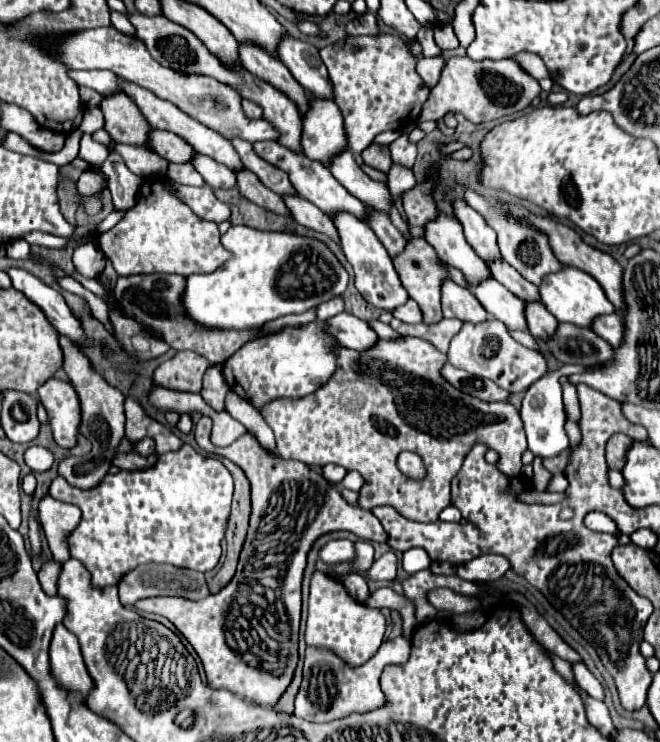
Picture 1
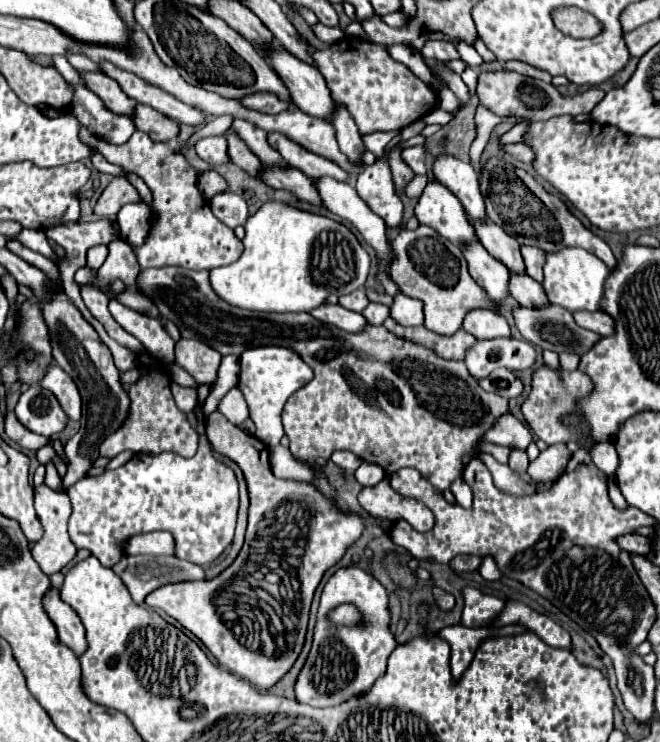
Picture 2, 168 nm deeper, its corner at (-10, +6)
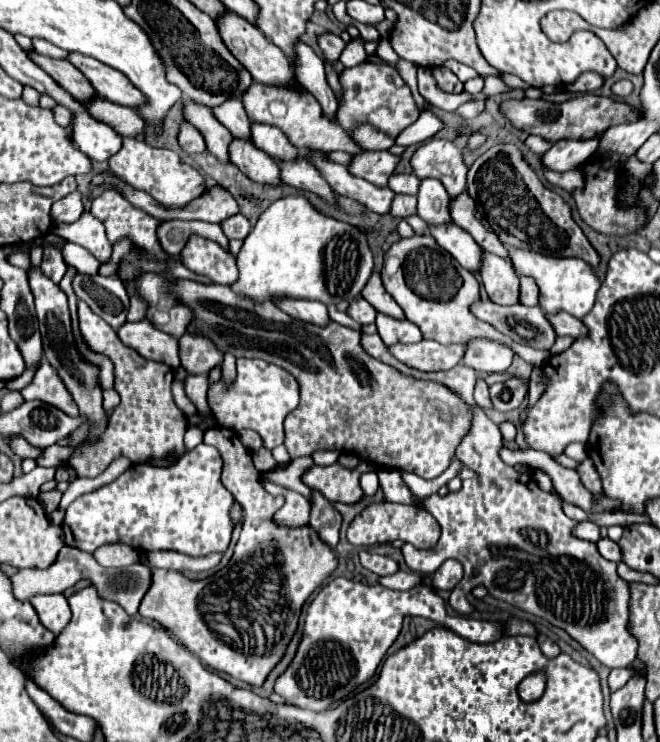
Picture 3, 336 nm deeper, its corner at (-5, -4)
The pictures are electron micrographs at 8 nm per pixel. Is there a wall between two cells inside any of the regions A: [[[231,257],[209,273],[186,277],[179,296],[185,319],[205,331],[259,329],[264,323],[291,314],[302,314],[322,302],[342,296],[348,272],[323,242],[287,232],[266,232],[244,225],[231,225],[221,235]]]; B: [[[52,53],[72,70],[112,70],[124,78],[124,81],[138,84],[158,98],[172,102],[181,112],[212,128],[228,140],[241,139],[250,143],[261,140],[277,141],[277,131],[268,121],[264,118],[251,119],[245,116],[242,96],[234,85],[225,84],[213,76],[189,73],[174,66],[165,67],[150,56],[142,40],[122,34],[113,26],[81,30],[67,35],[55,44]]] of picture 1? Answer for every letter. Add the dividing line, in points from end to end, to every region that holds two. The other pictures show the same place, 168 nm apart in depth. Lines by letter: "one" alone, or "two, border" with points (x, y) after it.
A: one
B: one

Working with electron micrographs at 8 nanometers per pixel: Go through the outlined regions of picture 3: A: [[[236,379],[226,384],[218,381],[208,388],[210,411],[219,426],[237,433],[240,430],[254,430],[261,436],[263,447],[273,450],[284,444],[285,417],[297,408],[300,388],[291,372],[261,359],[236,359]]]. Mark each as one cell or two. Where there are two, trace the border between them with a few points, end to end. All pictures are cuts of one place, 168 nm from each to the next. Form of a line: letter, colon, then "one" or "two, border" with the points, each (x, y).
A: one

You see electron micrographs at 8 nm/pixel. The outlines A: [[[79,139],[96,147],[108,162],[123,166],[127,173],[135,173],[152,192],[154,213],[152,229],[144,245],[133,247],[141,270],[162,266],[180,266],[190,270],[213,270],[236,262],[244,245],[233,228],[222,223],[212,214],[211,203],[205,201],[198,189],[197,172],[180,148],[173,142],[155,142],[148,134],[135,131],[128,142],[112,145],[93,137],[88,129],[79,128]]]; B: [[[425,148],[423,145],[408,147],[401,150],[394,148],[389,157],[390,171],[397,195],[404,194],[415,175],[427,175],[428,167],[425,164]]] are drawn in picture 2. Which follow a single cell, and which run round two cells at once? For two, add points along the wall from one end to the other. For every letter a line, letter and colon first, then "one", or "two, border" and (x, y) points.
A: one
B: two, border (401, 150), (399, 155), (402, 161), (415, 174)

